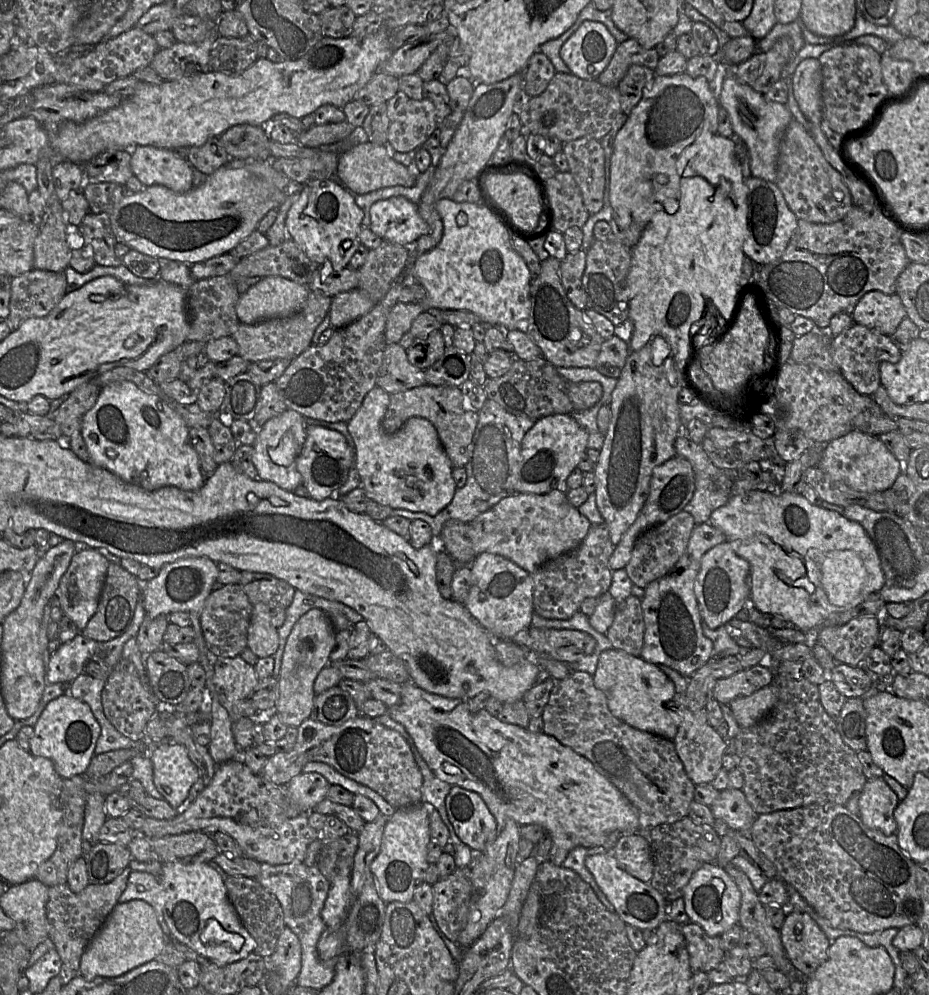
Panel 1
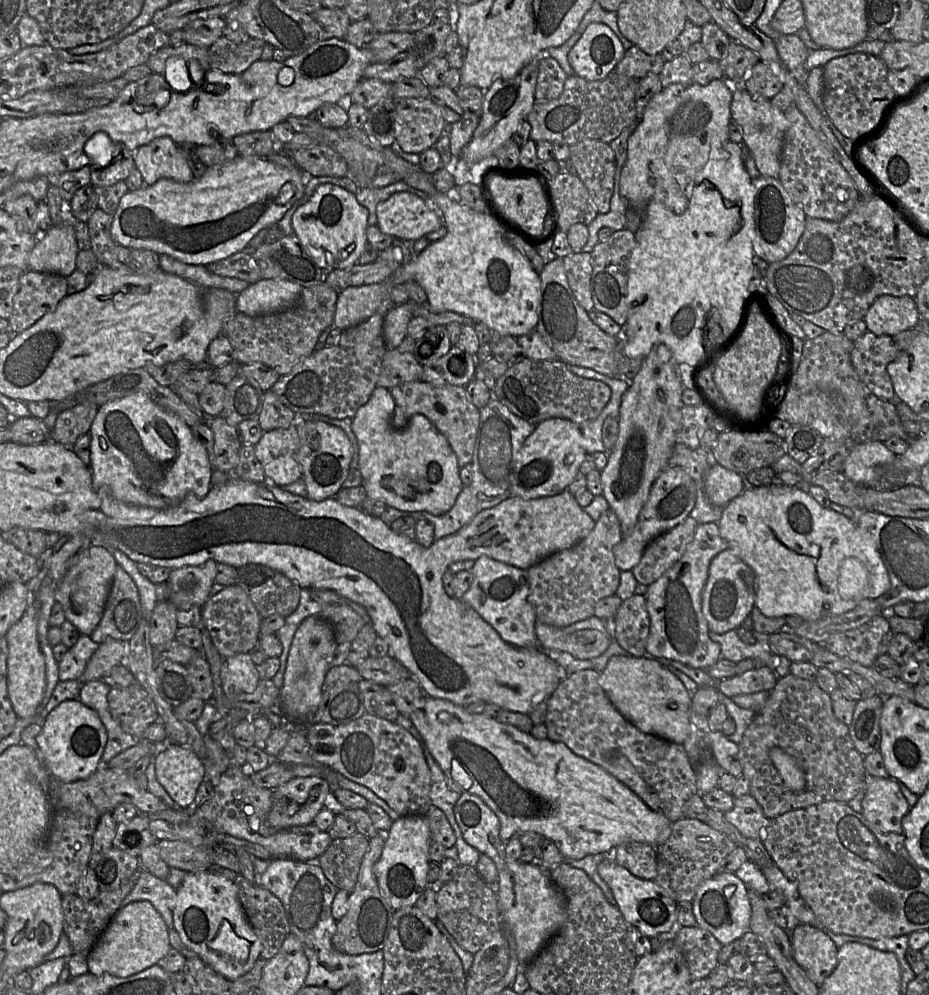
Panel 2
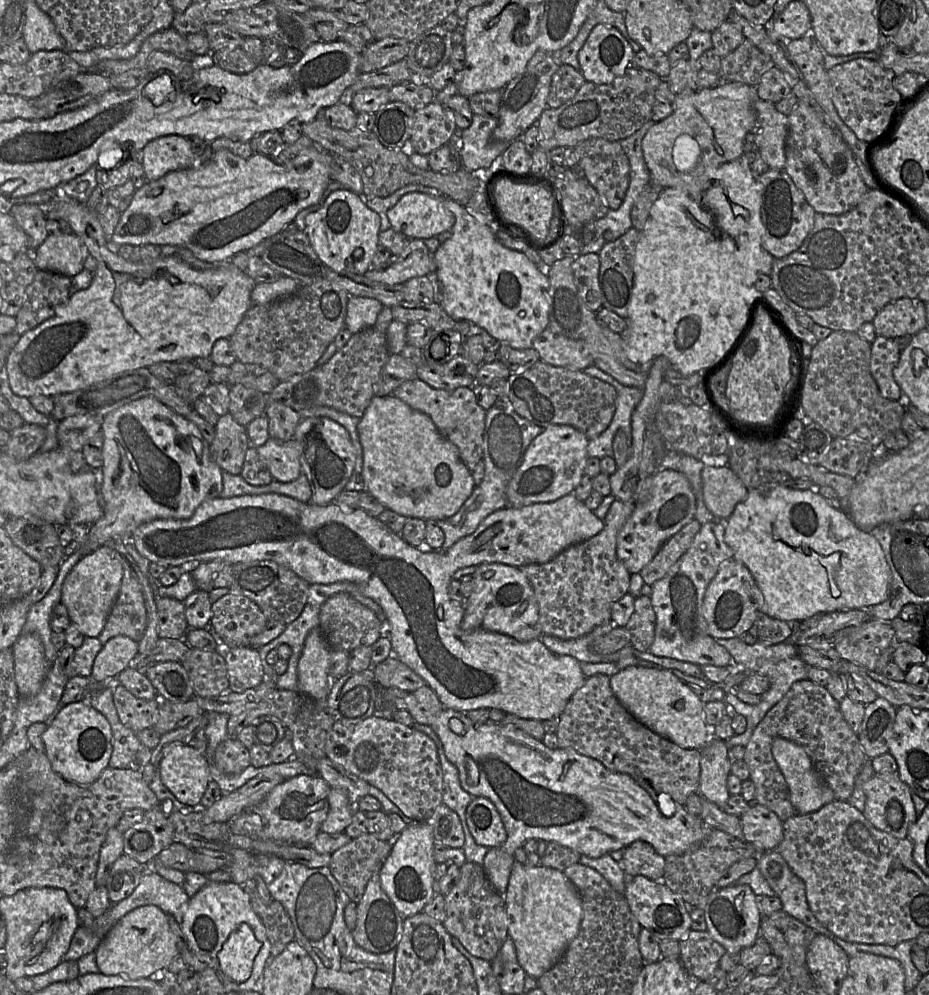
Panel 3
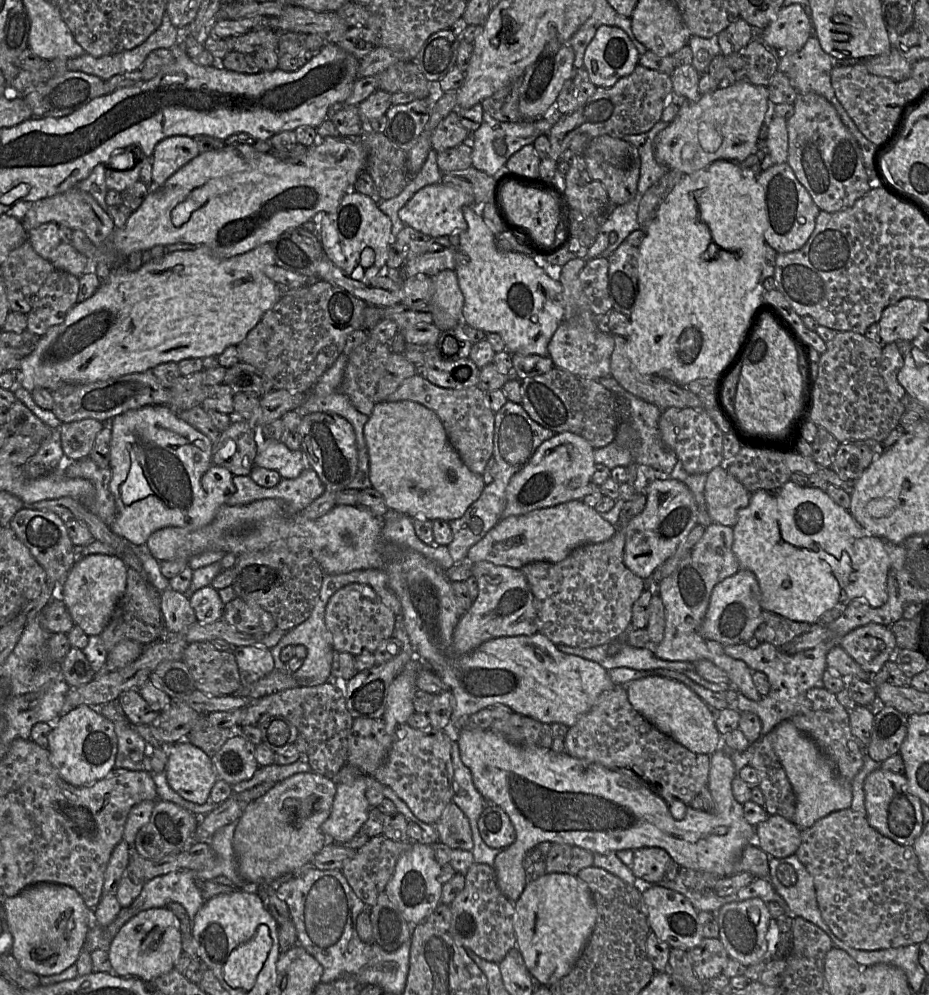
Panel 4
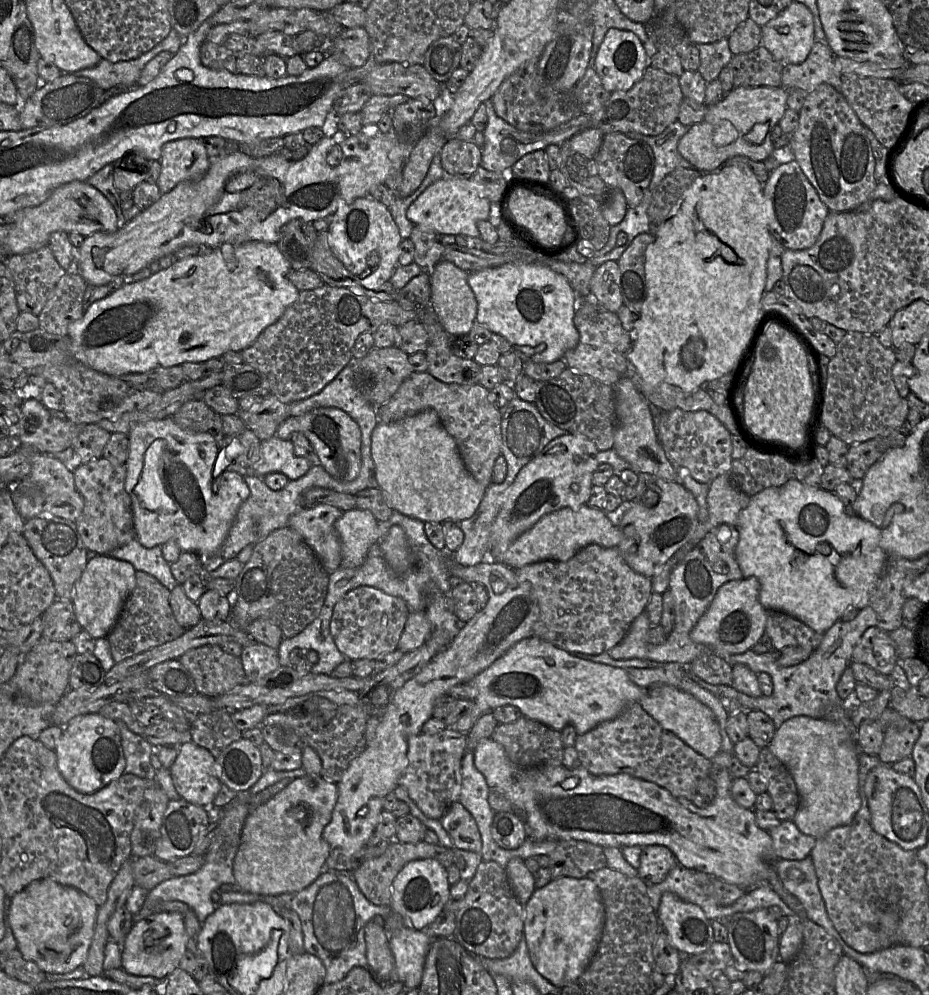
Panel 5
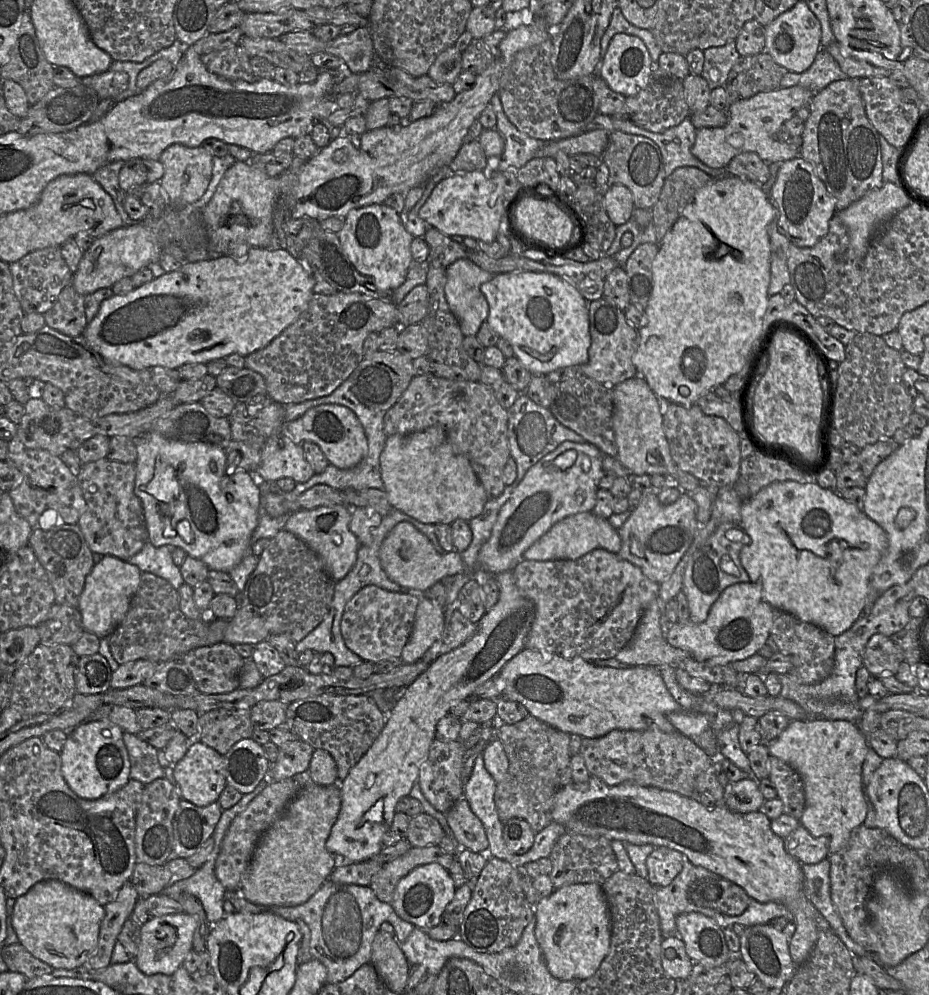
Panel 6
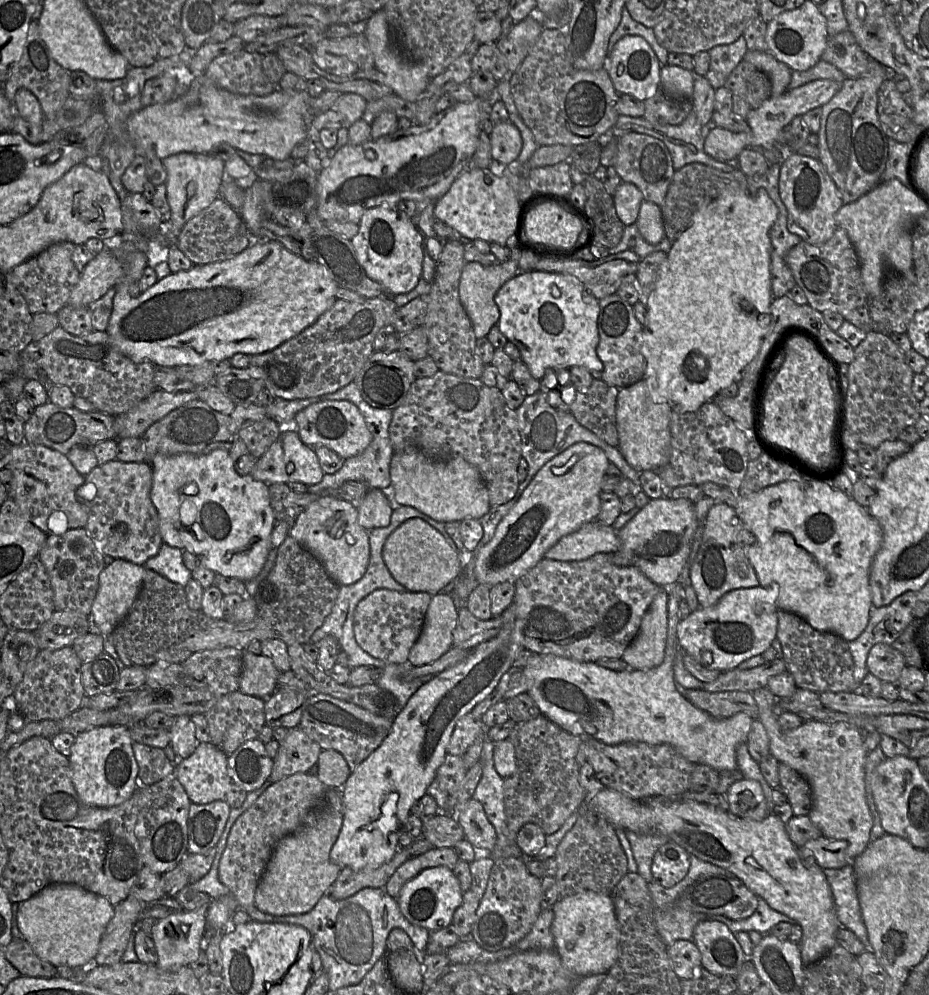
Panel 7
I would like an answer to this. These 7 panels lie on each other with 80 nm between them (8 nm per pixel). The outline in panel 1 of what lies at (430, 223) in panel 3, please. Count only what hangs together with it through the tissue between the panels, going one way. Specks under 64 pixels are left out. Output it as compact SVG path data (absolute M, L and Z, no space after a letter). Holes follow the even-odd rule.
M403 196L375 202L370 210L369 229L384 242L412 246L430 231L415 203Z

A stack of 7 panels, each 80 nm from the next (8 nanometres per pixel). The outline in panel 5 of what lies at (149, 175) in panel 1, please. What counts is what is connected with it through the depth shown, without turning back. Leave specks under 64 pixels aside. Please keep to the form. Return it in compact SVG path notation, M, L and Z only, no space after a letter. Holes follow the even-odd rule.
M181 138L166 142L161 149L161 171L156 181L162 194L177 184L203 176L211 163L200 139Z

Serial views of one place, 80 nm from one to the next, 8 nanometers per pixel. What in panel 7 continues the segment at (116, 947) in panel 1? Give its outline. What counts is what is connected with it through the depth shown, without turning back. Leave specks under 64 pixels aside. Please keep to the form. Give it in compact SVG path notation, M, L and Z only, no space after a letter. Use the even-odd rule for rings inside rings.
M208 907L184 910L157 920L150 937L157 951L158 968L176 971L197 960L202 952L201 940L206 931Z

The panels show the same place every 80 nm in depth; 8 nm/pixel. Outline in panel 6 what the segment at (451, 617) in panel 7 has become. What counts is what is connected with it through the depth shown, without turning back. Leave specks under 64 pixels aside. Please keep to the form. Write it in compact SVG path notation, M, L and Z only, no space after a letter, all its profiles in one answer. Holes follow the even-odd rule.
M421 597L411 635L401 654L403 663L414 664L440 638L445 627L445 606Z

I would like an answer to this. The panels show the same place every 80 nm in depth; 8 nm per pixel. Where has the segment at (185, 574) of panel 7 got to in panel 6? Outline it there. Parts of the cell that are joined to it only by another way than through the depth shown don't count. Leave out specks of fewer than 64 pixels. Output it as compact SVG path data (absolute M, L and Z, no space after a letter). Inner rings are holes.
M146 543L143 548L126 561L137 566L142 572L150 572L167 580L174 588L184 584L179 566L172 559L173 545L153 546Z

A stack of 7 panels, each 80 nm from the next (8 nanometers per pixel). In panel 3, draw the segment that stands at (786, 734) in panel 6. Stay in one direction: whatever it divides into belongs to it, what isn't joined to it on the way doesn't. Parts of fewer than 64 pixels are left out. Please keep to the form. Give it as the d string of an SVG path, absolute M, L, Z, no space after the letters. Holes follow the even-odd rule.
M775 738L771 752L789 788L796 814L809 814L835 800L804 748L784 738Z

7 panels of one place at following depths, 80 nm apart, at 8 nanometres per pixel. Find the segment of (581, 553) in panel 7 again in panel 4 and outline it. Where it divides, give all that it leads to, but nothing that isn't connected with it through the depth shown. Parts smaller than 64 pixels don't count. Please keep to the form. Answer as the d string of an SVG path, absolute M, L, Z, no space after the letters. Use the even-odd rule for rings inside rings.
M581 500L534 510L525 515L501 518L498 523L467 554L466 561L491 562L520 569L533 562L557 563L566 559L579 546L602 543L615 533L615 526Z

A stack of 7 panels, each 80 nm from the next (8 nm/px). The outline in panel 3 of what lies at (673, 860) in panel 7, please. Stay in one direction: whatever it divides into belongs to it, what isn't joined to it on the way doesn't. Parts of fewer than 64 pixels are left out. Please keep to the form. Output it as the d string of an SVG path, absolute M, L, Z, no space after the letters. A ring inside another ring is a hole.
M642 841L633 842L625 847L619 863L629 876L640 875L660 881L664 875L665 857L650 844Z

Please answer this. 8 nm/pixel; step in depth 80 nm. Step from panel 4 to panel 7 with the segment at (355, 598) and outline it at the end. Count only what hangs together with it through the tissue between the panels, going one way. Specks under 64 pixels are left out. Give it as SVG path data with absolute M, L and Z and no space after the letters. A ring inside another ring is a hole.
M378 589L362 599L354 613L354 635L371 656L388 663L405 665L409 652L421 635L433 595L426 592L399 593Z

